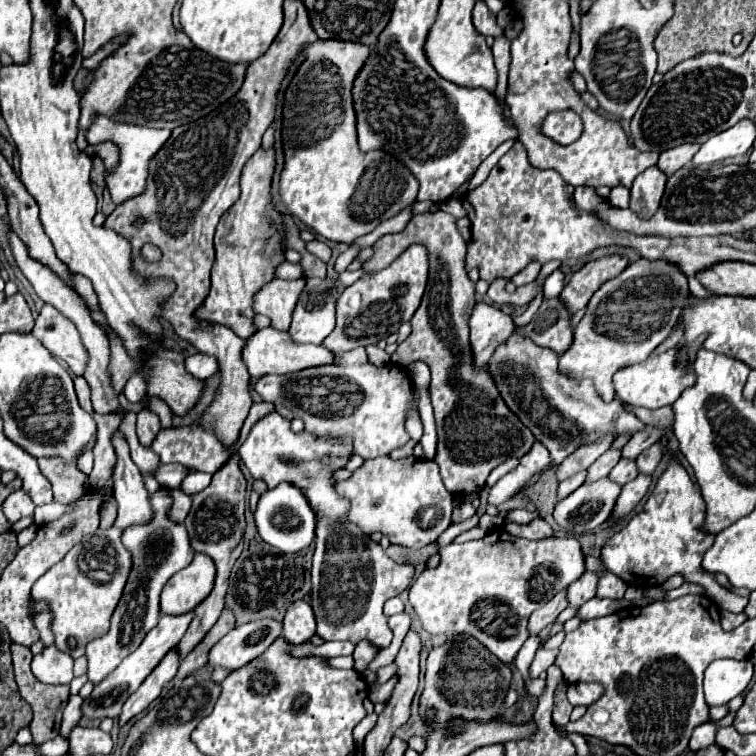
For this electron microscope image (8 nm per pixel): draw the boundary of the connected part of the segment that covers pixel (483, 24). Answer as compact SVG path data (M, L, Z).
M477 1L475 7L473 7L473 25L477 27L479 33L483 35L491 35L491 37L497 37L503 33L503 29L497 27L495 23L495 13L491 13L485 5L485 1Z

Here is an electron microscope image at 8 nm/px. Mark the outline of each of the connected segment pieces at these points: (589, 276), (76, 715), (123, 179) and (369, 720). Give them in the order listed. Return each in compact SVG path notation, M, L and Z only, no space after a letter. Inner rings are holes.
M611 255L611 257L603 257L597 261L585 263L571 277L571 281L565 285L565 289L559 295L569 315L575 315L579 309L583 309L589 303L589 299L593 297L593 293L605 281L617 277L627 267L627 263L629 263L627 257L621 257L621 255Z
M71 695L71 697L69 697L67 707L65 707L65 711L63 711L63 723L61 723L61 735L63 735L63 737L67 737L71 725L79 723L79 719L81 719L81 713L79 713L81 701L83 701L83 699L81 699L79 695Z
M107 117L95 119L95 123L87 131L87 141L91 145L97 145L101 141L113 141L121 149L119 165L115 169L107 169L107 173L105 173L105 181L111 191L113 203L121 203L121 201L125 201L145 189L149 157L153 153L157 153L157 149L169 139L169 133L171 133L169 129L139 129L139 127L131 127L131 125L121 125L121 123L115 123L113 119L107 119Z
M371 713L367 715L355 729L353 729L353 737L355 737L355 743L361 743L365 739L365 735L373 729L373 725L377 723L377 713Z

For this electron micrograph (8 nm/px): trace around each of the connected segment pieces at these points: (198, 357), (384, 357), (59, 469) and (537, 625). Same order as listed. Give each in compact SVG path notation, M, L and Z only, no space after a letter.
M195 353L185 357L185 371L191 373L195 379L207 379L209 375L217 373L219 365L213 357L203 355L203 353Z
M369 345L369 347L365 347L365 351L373 365L385 365L389 361L389 355L383 349L379 349L377 345Z
M57 457L39 459L41 473L46 475L54 489L54 501L69 504L76 501L85 493L85 475L77 471L73 465L65 467L63 461Z
M565 591L563 593L557 593L545 607L537 609L531 617L529 617L529 635L539 635L543 627L547 627L549 623L555 621L555 617L567 607L567 601L565 601Z

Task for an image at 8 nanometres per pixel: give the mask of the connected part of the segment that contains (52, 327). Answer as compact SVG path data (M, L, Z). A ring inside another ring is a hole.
M43 305L31 333L55 357L63 359L73 373L83 375L85 349L81 345L79 333L67 317L61 317L61 313L57 313L57 309L53 309L53 305Z

